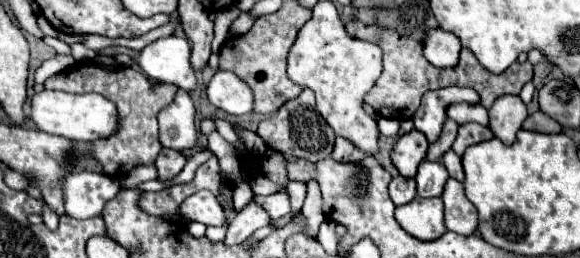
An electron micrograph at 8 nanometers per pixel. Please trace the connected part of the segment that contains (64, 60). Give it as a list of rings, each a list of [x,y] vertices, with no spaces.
[[[56,55],[55,57],[45,61],[35,72],[35,77],[42,77],[42,84],[47,78],[54,74],[63,72],[74,66],[76,60],[70,55],[65,57],[63,55]]]

